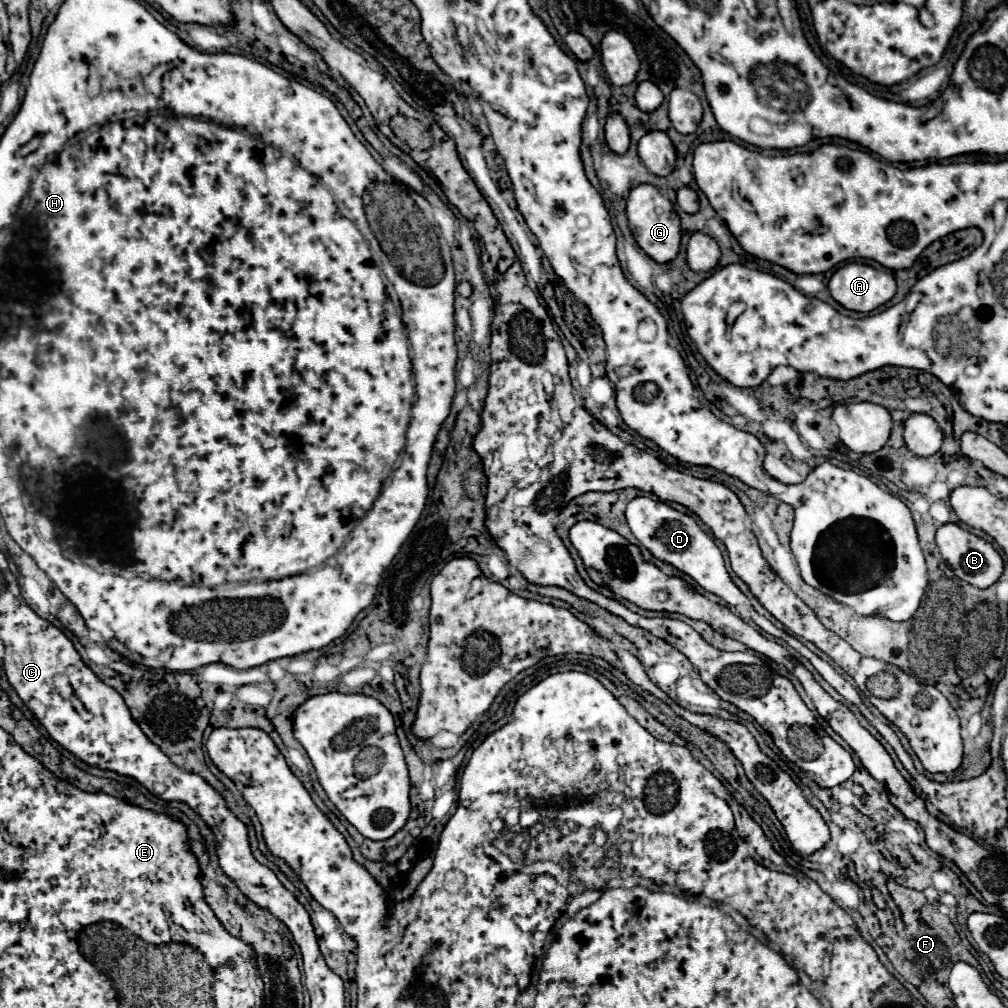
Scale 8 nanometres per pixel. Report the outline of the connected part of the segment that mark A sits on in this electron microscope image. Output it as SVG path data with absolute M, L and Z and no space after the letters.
M850 262L832 274L828 288L830 296L844 308L872 312L896 294L896 280L890 272Z

